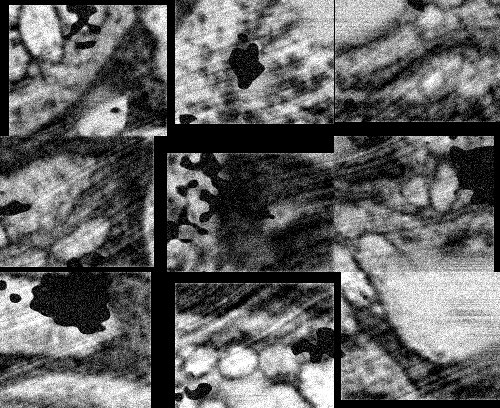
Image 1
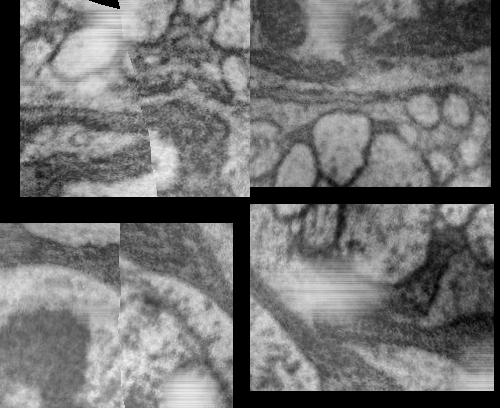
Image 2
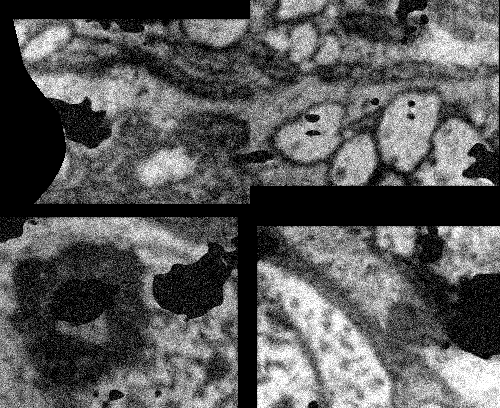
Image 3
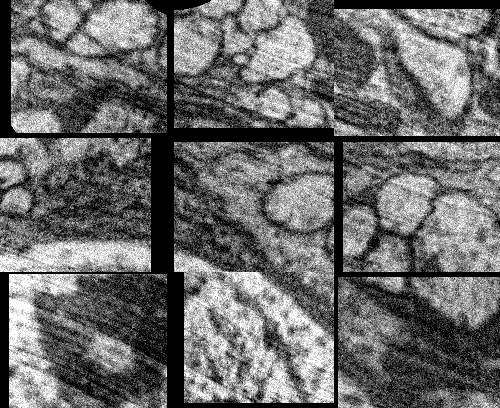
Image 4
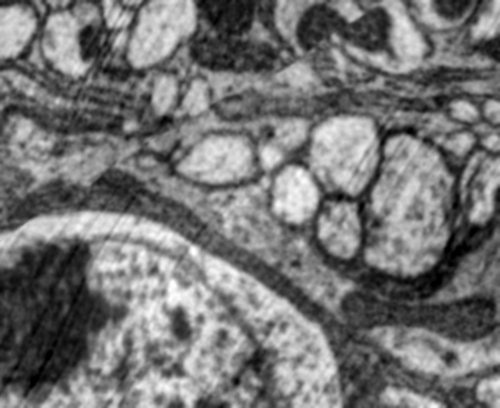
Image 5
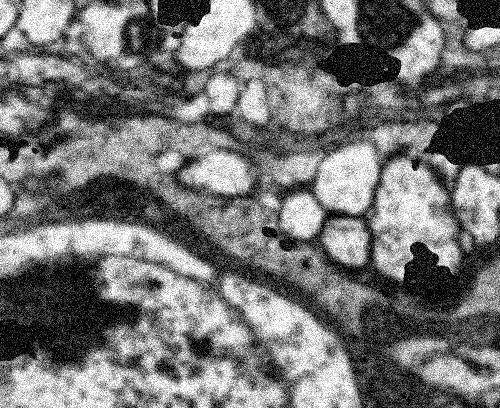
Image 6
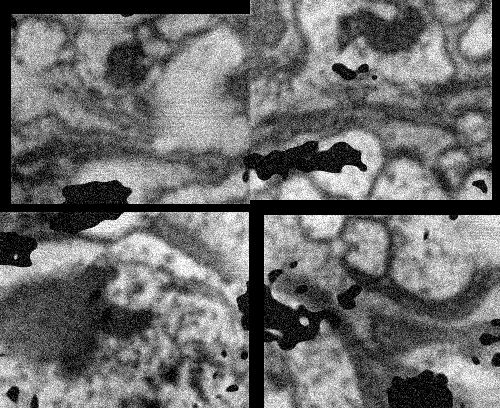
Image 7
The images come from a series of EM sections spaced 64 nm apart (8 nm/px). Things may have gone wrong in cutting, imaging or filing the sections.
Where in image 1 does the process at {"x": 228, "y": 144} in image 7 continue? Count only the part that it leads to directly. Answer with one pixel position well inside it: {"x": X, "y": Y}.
{"x": 415, "y": 191}

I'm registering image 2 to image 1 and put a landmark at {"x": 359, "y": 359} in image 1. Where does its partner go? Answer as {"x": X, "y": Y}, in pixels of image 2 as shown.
{"x": 476, "y": 273}

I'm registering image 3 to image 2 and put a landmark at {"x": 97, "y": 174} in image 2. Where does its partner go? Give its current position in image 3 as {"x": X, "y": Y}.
{"x": 150, "y": 130}

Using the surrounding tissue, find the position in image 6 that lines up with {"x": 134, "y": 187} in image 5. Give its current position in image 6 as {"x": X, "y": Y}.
{"x": 152, "y": 194}

